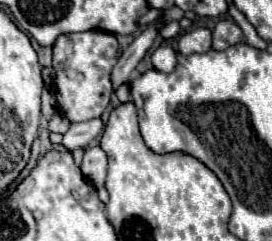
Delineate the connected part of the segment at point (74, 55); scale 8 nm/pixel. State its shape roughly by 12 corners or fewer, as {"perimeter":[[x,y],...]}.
{"perimeter":[[89,29],[53,43],[57,109],[71,123],[109,105],[119,43]]}

